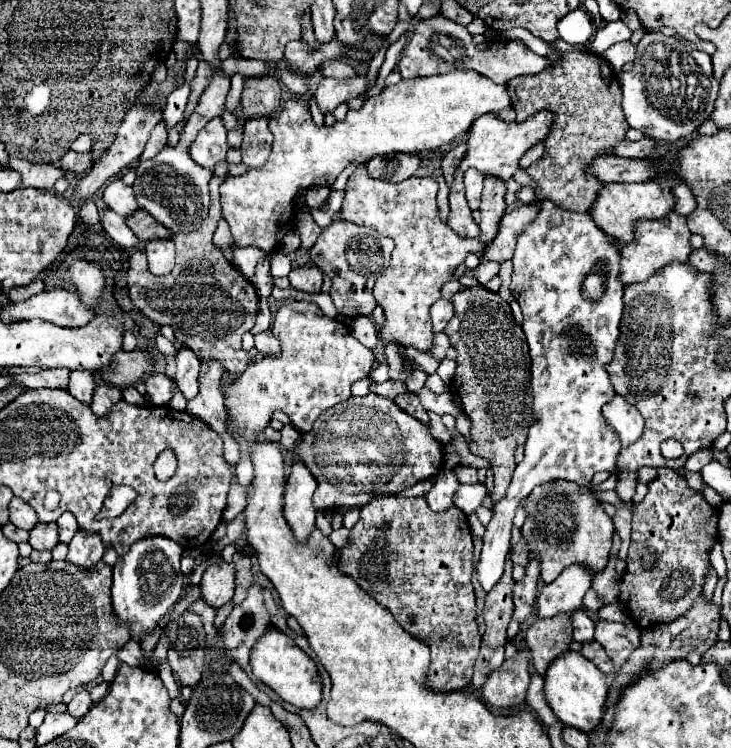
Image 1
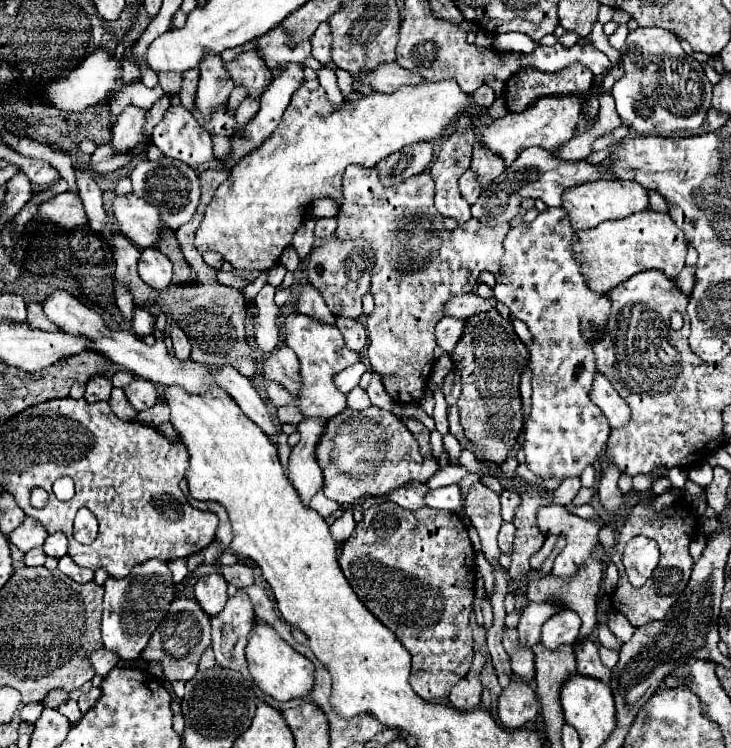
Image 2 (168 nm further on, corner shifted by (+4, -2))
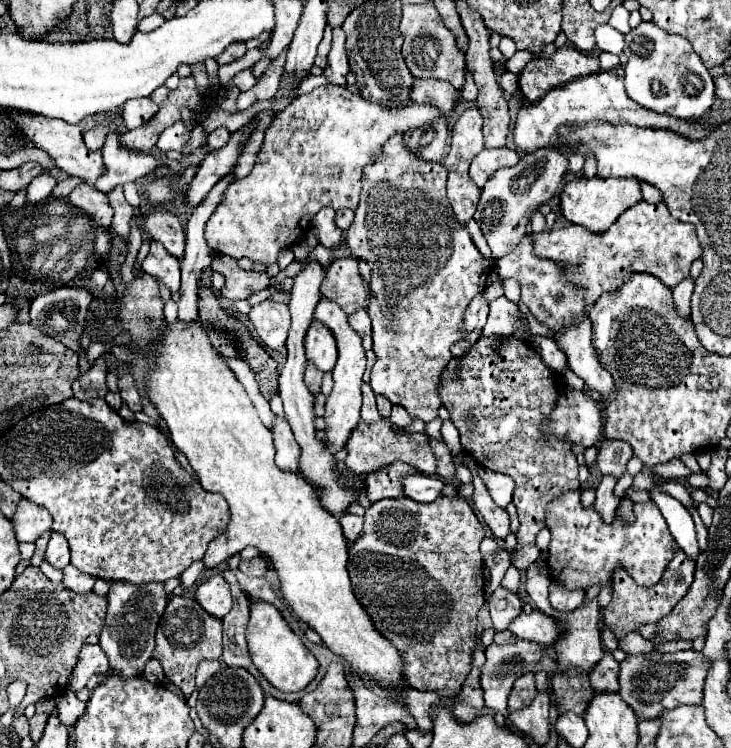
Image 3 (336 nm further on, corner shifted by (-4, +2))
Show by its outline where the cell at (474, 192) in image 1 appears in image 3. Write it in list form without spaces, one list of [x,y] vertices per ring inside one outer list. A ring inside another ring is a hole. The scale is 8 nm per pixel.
[[[501,147],[501,149],[483,149],[471,163],[471,179],[475,181],[475,185],[483,187],[485,181],[501,167],[509,167],[509,165],[515,165],[519,163],[519,153],[513,151],[513,149],[507,149],[507,147]]]

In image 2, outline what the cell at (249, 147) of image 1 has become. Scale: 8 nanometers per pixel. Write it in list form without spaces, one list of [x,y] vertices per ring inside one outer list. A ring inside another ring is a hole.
[[[247,97],[247,99],[239,105],[239,109],[237,109],[237,113],[235,113],[237,127],[243,129],[249,121],[255,119],[257,111],[259,111],[259,99],[251,99],[251,97]]]

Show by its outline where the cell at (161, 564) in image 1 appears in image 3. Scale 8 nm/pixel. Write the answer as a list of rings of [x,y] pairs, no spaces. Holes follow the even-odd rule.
[[[123,581],[111,583],[107,593],[107,617],[99,635],[99,645],[109,659],[111,673],[131,679],[143,673],[145,663],[151,659],[155,647],[155,629],[161,619],[163,609],[167,607],[167,595],[163,591],[163,583],[147,583],[147,585],[127,585]]]

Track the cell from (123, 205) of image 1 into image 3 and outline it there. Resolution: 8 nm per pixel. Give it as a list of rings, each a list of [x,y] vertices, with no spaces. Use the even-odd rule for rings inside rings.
[[[151,207],[151,213],[145,217],[143,223],[143,233],[145,237],[153,237],[153,241],[161,241],[163,247],[177,259],[183,257],[183,241],[185,233],[179,223],[179,219],[159,207]]]

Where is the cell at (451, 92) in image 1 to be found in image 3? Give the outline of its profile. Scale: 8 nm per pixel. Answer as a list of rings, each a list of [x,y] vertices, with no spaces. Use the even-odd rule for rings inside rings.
[[[323,85],[297,97],[291,105],[275,115],[271,129],[265,133],[265,141],[257,153],[251,173],[243,179],[237,179],[231,189],[227,189],[223,205],[219,205],[219,209],[215,209],[211,215],[205,229],[209,249],[233,259],[249,257],[253,263],[265,267],[275,263],[283,247],[291,247],[303,237],[311,217],[321,207],[333,207],[339,211],[345,207],[355,209],[359,205],[361,171],[367,163],[371,163],[375,151],[381,149],[391,135],[407,133],[409,129],[425,125],[439,115],[439,109],[419,103],[411,103],[399,109],[383,109],[371,101],[363,101],[359,93],[351,93],[347,87],[335,85]]]

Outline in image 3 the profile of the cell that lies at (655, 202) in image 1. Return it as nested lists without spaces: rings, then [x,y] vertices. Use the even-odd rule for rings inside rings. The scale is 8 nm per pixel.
[[[593,177],[593,179],[573,179],[569,183],[565,183],[561,195],[559,195],[559,207],[563,217],[569,223],[581,225],[585,229],[589,229],[591,233],[603,233],[611,223],[615,223],[615,219],[629,209],[631,205],[641,201],[641,193],[639,193],[639,183],[635,179],[601,179],[601,177]]]

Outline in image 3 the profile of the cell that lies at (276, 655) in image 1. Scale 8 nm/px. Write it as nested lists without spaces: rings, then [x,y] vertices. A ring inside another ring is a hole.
[[[251,599],[249,611],[251,611],[251,617],[247,623],[245,637],[247,637],[249,655],[255,663],[255,667],[259,669],[259,673],[269,683],[273,683],[273,687],[277,687],[279,691],[301,691],[301,689],[305,689],[317,673],[317,667],[319,667],[317,659],[309,653],[309,649],[303,645],[299,635],[295,635],[291,631],[291,627],[283,619],[283,615],[277,611],[277,607],[273,607],[271,603],[265,603],[265,601]]]

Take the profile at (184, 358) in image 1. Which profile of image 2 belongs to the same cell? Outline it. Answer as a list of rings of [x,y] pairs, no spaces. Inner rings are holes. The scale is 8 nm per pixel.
[[[171,325],[171,339],[173,339],[173,349],[175,349],[175,357],[179,361],[187,361],[189,359],[189,341],[185,337],[185,333],[177,327],[177,325]]]

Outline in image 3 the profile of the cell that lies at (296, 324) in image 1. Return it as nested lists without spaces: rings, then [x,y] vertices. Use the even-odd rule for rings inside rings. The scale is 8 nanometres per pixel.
[[[321,321],[311,323],[305,337],[305,351],[309,353],[309,361],[317,369],[331,371],[335,367],[335,339]]]

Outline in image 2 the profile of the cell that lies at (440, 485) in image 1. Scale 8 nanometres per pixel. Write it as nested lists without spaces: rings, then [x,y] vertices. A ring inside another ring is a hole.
[[[411,483],[411,485],[405,485],[403,489],[397,489],[395,493],[389,493],[389,499],[401,505],[403,509],[415,511],[425,507],[427,493],[429,493],[429,487],[425,483]]]

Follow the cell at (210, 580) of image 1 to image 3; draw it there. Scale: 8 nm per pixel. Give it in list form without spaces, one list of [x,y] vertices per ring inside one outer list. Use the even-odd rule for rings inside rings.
[[[213,575],[201,583],[195,591],[195,599],[207,613],[215,615],[217,619],[223,619],[231,611],[231,591],[221,575]]]

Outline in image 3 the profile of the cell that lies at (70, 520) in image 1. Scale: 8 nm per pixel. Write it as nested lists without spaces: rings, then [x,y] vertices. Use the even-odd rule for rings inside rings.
[[[51,533],[45,559],[55,567],[55,569],[65,569],[69,565],[69,545],[67,539],[61,533]]]

